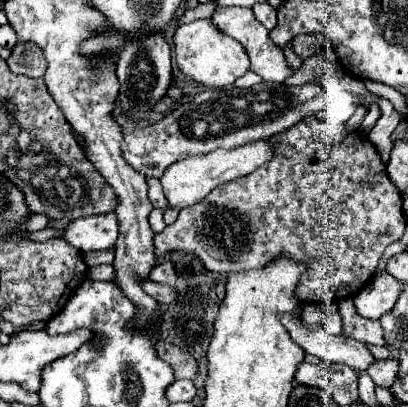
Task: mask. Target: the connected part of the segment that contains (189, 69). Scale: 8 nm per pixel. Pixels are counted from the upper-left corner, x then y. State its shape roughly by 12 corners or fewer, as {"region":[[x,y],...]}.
{"region":[[210,20],[174,34],[180,72],[208,88],[250,68],[242,44]]}

